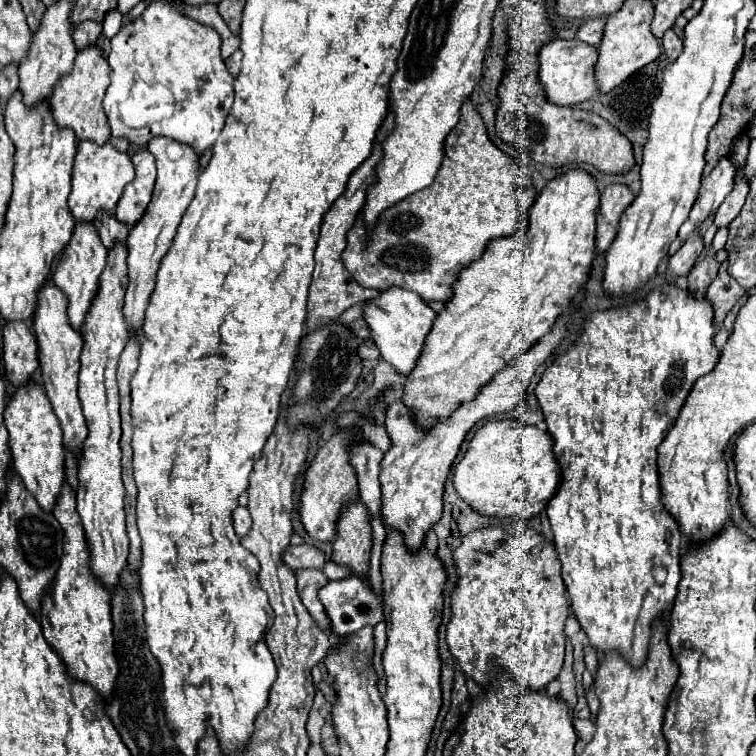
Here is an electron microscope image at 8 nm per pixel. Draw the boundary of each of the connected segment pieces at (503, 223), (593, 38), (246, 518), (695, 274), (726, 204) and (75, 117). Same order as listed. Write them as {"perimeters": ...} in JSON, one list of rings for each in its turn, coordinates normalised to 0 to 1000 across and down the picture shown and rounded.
{"perimeters":[[[[618,132],[607,164],[589,185],[589,209],[575,241],[504,280],[488,320],[472,288],[459,307],[454,349],[480,381],[530,378],[565,399],[594,399],[607,360],[631,344],[649,317],[697,304],[708,259],[702,228],[647,185],[636,153]]],[[[784,24],[784,26],[776,26],[766,42],[763,42],[763,50],[782,58],[782,61],[792,61],[795,58],[795,48],[798,48],[798,37],[800,37],[800,26],[798,24]]],[[[316,669],[316,672],[308,677],[308,696],[311,696],[311,704],[313,704],[316,712],[324,709],[324,706],[332,701],[332,680],[329,680],[324,672]]],[[[930,339],[909,365],[911,386],[922,394],[930,394],[940,370],[948,365],[948,354],[951,354],[951,349],[946,347],[943,339]]],[[[975,228],[970,254],[956,265],[956,270],[951,272],[951,278],[948,278],[948,283],[946,283],[943,296],[948,299],[948,304],[964,299],[967,291],[975,288],[975,280],[980,280],[980,275],[983,275],[983,270],[985,270],[985,265],[988,265],[988,254],[991,254],[991,243],[988,243],[988,238],[980,233],[980,228]]],[[[128,61],[112,63],[102,71],[97,93],[91,101],[83,101],[65,130],[65,143],[75,169],[94,169],[104,188],[123,185],[126,190],[139,190],[147,183],[147,169],[136,148],[136,124],[144,114],[144,85],[128,66]]]]}

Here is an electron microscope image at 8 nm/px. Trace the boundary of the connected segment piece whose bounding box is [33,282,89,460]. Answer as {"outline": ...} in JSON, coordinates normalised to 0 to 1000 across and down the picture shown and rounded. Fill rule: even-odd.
{"outline":[[[62,373],[52,384],[52,402],[46,407],[46,423],[44,423],[44,439],[49,444],[52,455],[52,487],[54,487],[54,503],[60,521],[70,537],[70,545],[75,548],[81,566],[83,566],[83,590],[102,603],[102,608],[110,601],[110,585],[115,579],[115,561],[107,545],[107,534],[102,526],[102,497],[104,497],[104,471],[110,463],[110,447],[97,439],[91,423],[89,423],[89,394],[81,389],[70,373]]]}

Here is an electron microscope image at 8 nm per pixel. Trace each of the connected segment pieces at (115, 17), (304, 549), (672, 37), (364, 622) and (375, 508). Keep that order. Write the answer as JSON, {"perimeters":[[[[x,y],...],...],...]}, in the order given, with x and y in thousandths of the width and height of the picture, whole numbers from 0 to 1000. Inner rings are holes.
{"perimeters":[[[[157,13],[144,16],[144,19],[139,21],[139,29],[136,29],[136,45],[147,53],[147,50],[157,42],[160,32],[163,32],[163,21],[160,21],[160,16],[157,16]]],[[[396,720],[396,722],[382,722],[374,733],[374,743],[388,751],[427,751],[430,749],[430,730],[414,720]]],[[[885,37],[882,42],[880,42],[880,48],[877,48],[877,53],[874,53],[874,58],[877,58],[877,63],[880,63],[880,71],[882,71],[882,77],[885,77],[885,82],[890,82],[898,71],[901,71],[901,63],[903,63],[903,56],[901,56],[901,50]]],[[[472,762],[435,770],[422,780],[422,794],[438,817],[438,833],[448,841],[462,841],[483,828],[499,828],[507,820],[507,786],[496,786],[493,775]]],[[[485,585],[470,590],[464,601],[464,611],[472,622],[472,635],[475,635],[475,656],[488,683],[501,683],[504,675],[504,640],[501,640],[504,606],[507,598],[501,598],[501,593]]]]}

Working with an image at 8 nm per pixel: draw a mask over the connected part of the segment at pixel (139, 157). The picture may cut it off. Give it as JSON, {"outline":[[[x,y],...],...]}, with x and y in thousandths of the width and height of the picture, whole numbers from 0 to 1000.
{"outline":[[[189,196],[181,204],[176,204],[176,220],[179,220],[179,238],[165,246],[160,265],[152,275],[152,288],[168,299],[176,299],[187,291],[192,283],[192,275],[200,265],[200,254],[205,246],[205,209],[202,204]]]}

